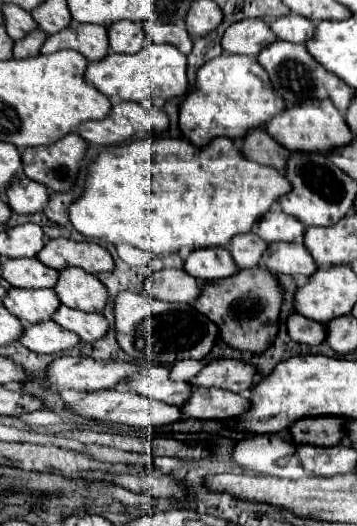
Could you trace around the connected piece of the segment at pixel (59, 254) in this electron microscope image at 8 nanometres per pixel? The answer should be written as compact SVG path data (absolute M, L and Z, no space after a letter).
M48 239L46 247L38 253L38 259L62 271L62 267L80 267L88 273L114 271L112 255L98 243L76 243L72 239Z

